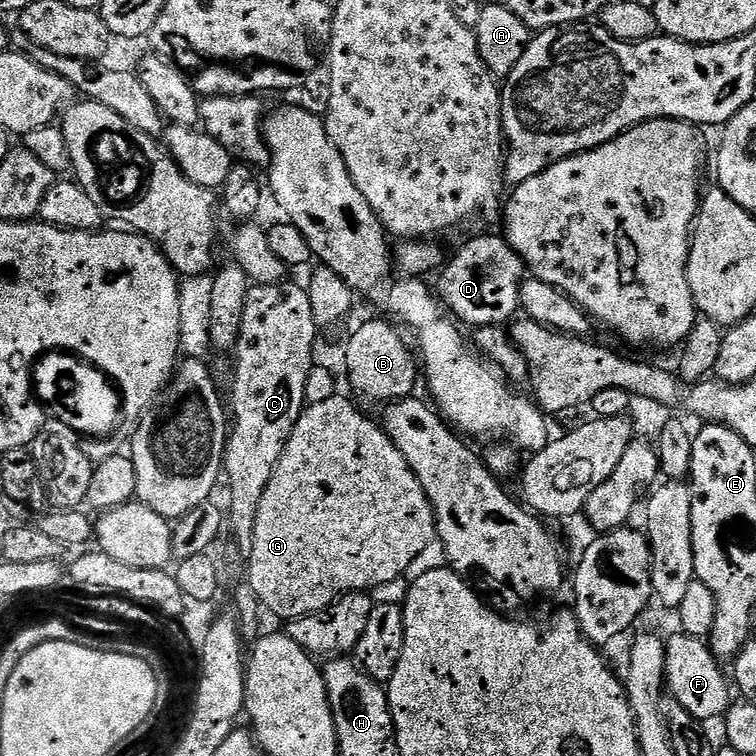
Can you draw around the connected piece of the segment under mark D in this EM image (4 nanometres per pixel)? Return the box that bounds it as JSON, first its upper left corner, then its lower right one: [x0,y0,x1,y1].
[439,235,526,330]

